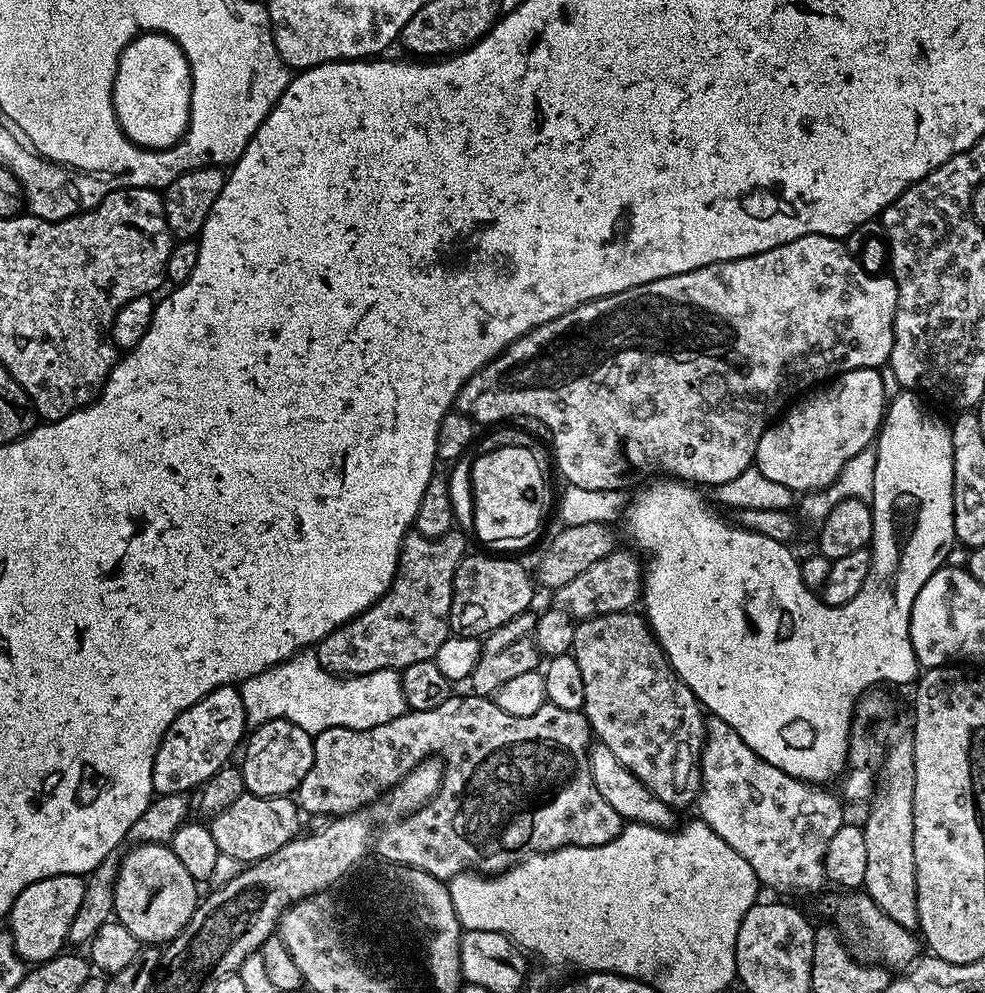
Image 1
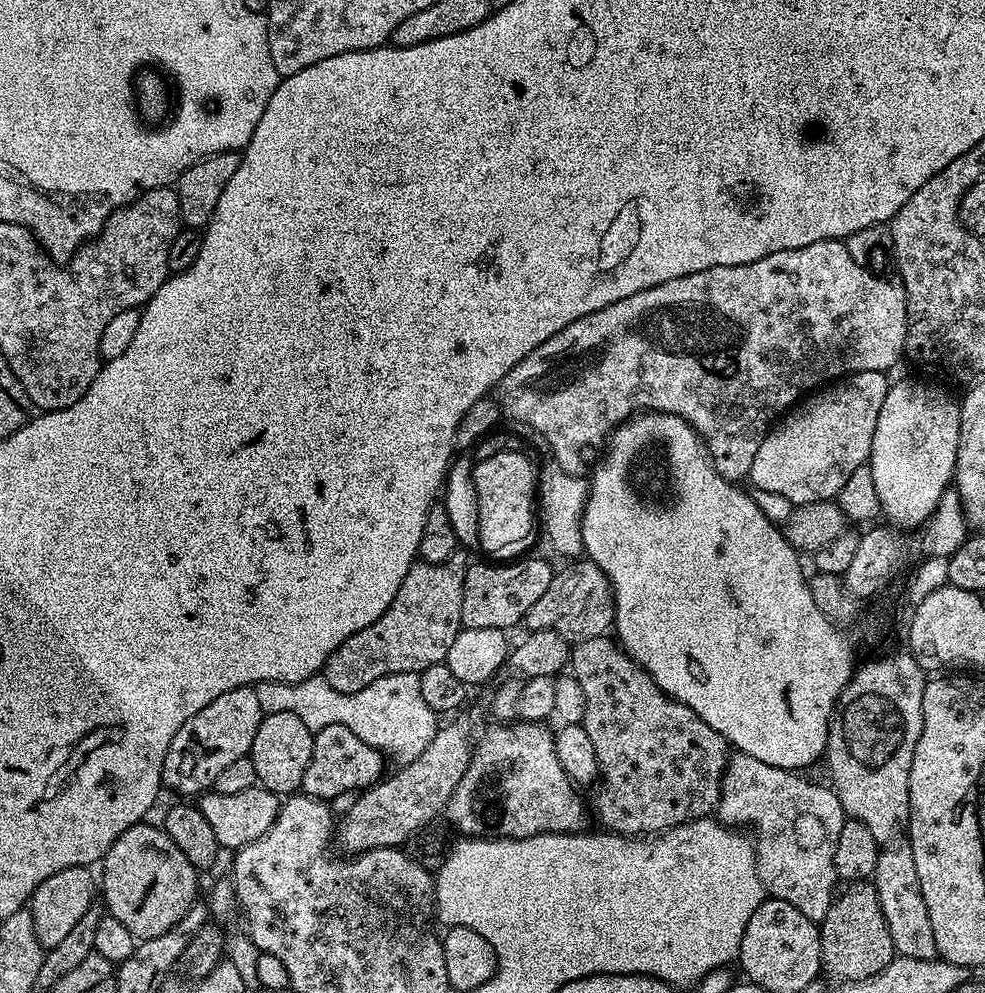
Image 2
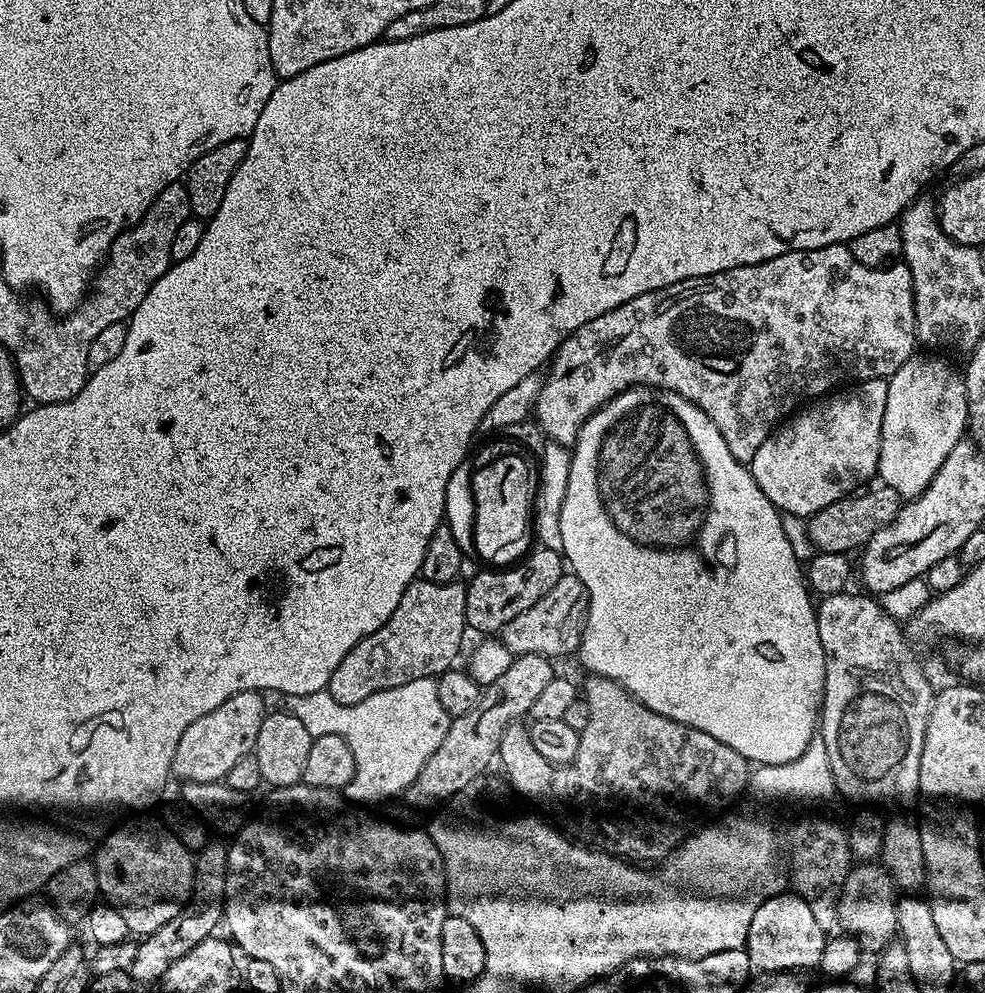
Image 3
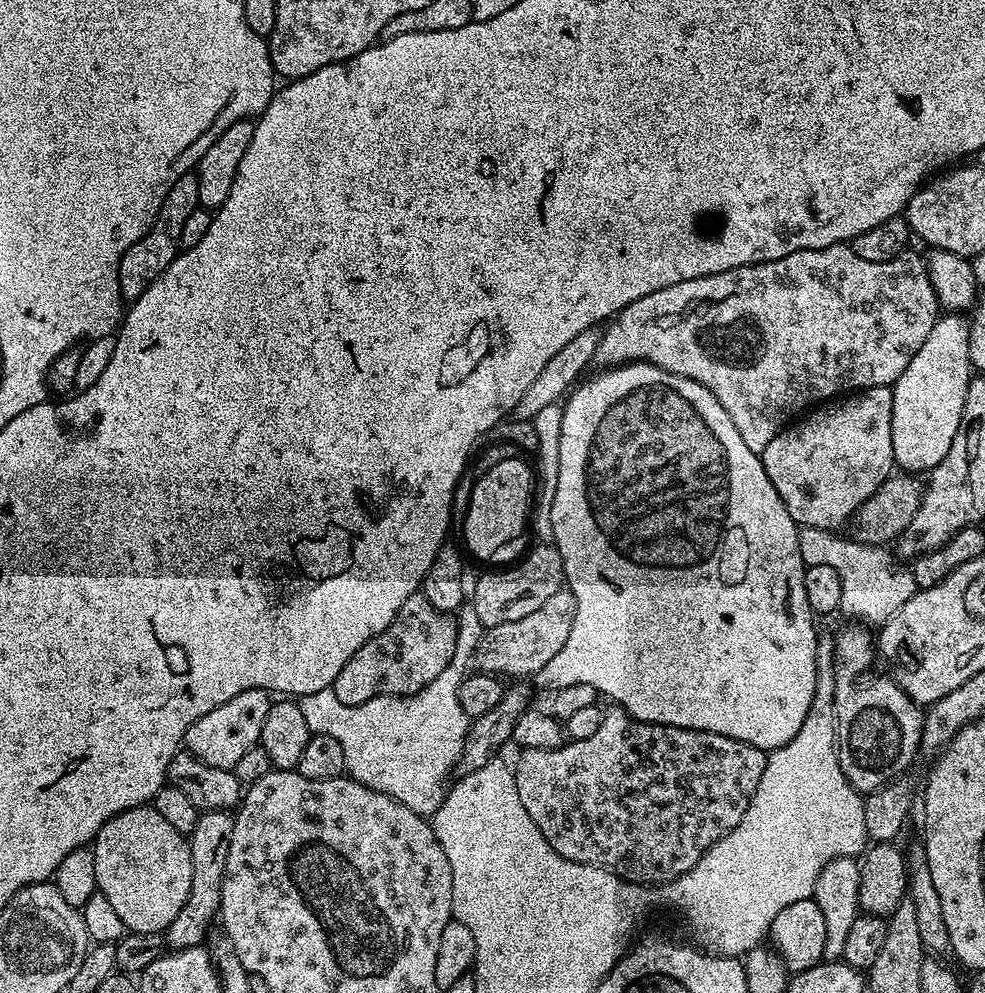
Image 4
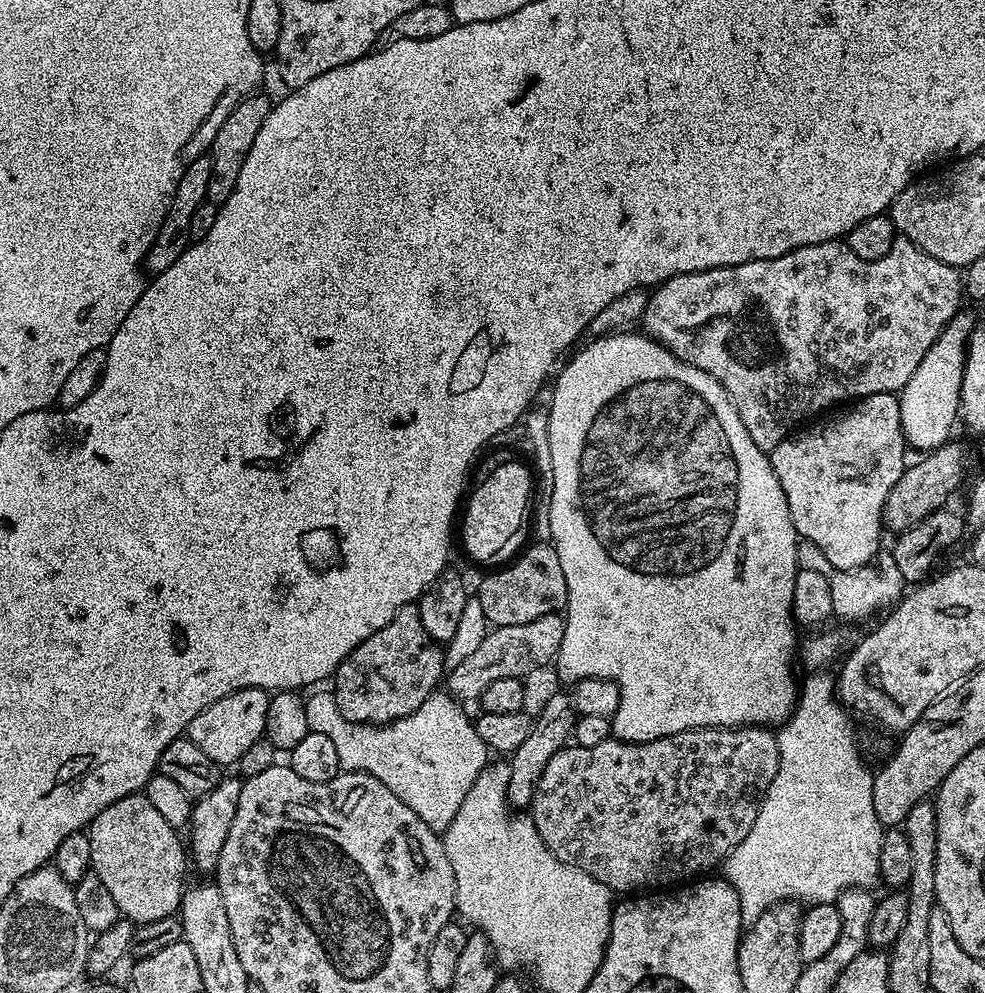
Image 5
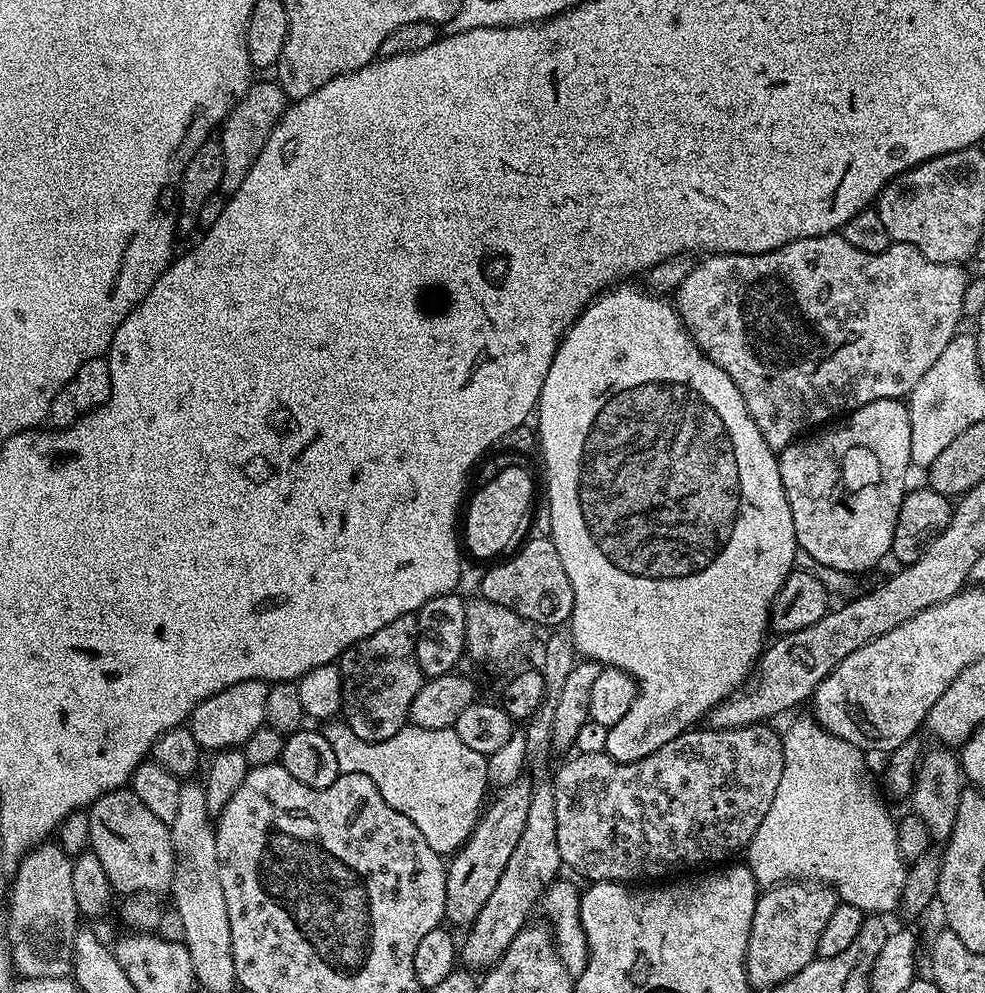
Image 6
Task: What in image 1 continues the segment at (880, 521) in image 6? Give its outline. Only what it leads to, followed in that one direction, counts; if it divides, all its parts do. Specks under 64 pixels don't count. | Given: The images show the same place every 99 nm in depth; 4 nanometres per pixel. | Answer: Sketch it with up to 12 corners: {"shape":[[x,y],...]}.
{"shape":[[881,369],[841,372],[758,438],[794,494],[834,483],[884,422]]}

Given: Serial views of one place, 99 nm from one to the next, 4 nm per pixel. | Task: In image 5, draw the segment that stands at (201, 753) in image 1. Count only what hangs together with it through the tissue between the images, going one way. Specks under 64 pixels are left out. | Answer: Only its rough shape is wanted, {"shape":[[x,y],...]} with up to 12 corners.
{"shape":[[269,689],[210,702],[186,736],[214,763],[239,765],[264,736]]}

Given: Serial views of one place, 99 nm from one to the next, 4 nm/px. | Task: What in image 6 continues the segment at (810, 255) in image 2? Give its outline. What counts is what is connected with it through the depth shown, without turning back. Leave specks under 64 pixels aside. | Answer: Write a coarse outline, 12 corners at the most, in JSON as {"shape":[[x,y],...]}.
{"shape":[[843,235],[676,289],[777,454],[907,398],[969,273]]}

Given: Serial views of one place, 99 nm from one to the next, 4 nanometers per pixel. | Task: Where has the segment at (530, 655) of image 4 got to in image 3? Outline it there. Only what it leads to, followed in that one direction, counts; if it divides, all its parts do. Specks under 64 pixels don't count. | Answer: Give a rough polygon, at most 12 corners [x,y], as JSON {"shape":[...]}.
{"shape":[[565,574],[498,639],[513,656],[577,651],[588,592]]}

